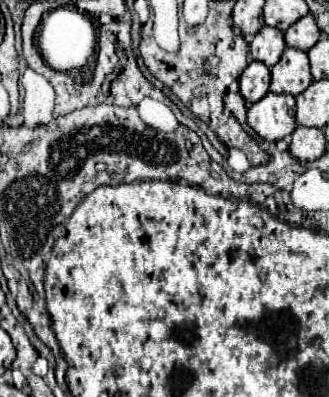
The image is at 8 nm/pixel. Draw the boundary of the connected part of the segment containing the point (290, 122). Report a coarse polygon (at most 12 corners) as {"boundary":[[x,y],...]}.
{"boundary":[[267,93],[247,123],[265,141],[297,127],[295,97]]}

